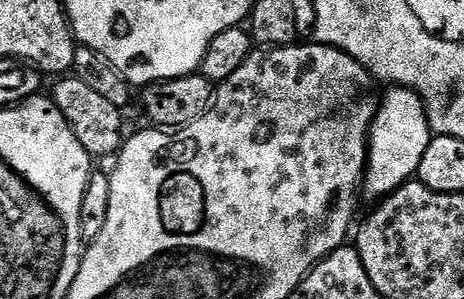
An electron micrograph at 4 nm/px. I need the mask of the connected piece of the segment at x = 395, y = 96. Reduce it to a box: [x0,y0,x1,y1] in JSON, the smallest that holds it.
[364,85,432,196]

